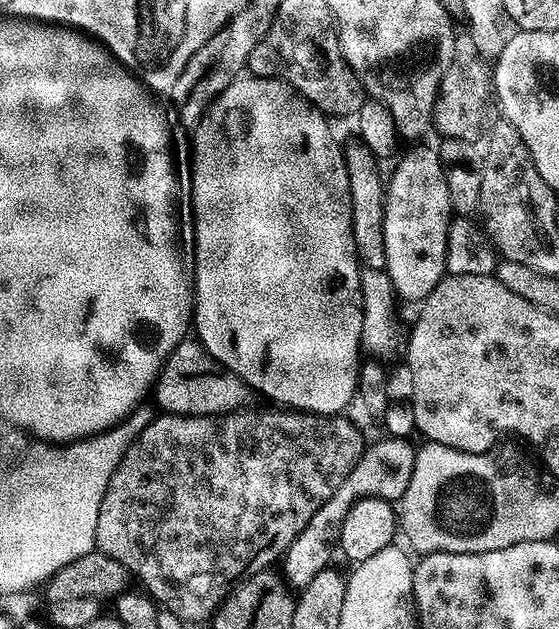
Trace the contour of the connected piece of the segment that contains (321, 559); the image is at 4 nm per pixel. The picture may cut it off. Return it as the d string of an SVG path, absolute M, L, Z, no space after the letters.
M385 435L383 437L384 440L376 440L367 445L364 449L364 453L360 455L358 458L358 462L354 466L354 470L350 470L350 474L346 474L346 479L342 481L342 486L338 486L338 490L334 490L334 494L330 494L330 498L326 498L326 502L322 502L322 506L318 510L318 514L314 514L314 518L310 518L310 522L306 522L306 526L302 530L302 534L298 534L298 538L294 538L294 542L291 546L284 551L283 557L282 557L282 565L284 564L284 574L282 572L283 579L287 581L289 580L290 583L293 584L294 588L296 590L299 590L301 588L304 588L306 585L308 585L312 579L314 578L314 574L318 574L321 570L323 570L326 567L329 567L333 563L332 561L332 548L334 552L334 545L339 541L340 538L340 524L344 519L346 518L346 514L348 511L350 511L351 508L353 508L359 500L365 500L366 497L370 498L378 498L379 500L386 500L389 502L398 502L402 498L402 494L406 494L406 486L410 486L410 474L414 474L414 458L416 457L416 448L411 445L412 443L409 439L399 439L394 436Z

